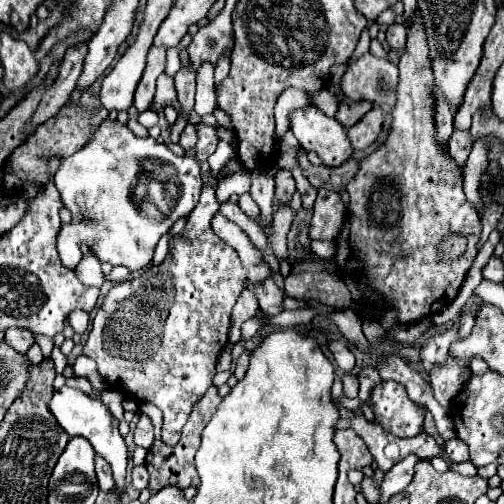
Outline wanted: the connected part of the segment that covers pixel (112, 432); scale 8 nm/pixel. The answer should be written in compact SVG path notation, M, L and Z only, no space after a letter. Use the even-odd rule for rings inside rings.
M62 386L60 390L54 390L52 400L48 402L48 410L56 416L56 422L64 428L64 432L68 436L86 438L92 444L92 448L96 450L96 454L102 456L112 466L116 488L118 488L118 492L122 492L124 478L126 478L128 450L124 444L124 438L118 432L118 420L110 414L110 410L98 398L92 398L92 396L88 396L76 388L70 388L70 386Z

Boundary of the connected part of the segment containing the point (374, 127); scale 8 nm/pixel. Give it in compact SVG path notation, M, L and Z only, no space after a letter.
M372 108L358 124L348 128L348 138L352 142L352 148L364 150L364 148L372 146L382 132L382 124L384 124L382 108Z

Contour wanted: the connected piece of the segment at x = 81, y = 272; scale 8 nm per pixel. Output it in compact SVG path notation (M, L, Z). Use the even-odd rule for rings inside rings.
M86 254L80 264L74 268L76 276L82 280L82 284L88 284L88 286L96 286L100 288L102 282L104 282L104 274L100 270L100 262L96 260L96 256L92 254Z

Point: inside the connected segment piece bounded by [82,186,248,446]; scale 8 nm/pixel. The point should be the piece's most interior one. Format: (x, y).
(156, 337)

